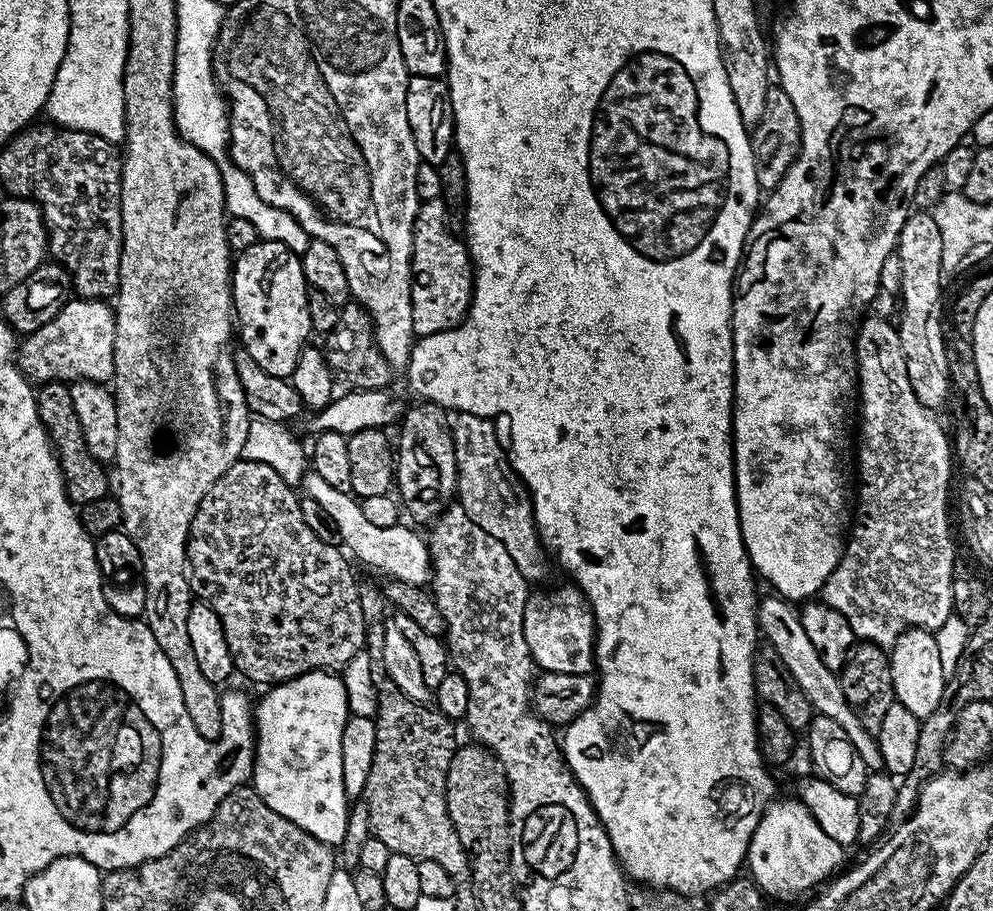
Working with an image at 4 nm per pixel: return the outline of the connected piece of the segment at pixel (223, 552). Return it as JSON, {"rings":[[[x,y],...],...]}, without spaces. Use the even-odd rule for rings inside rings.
{"rings":[[[238,459],[232,463],[230,470],[226,470],[226,474],[222,474],[222,478],[218,478],[218,482],[214,482],[214,486],[210,486],[206,498],[202,498],[194,514],[188,531],[188,581],[192,587],[192,595],[197,601],[209,604],[214,614],[218,614],[222,630],[226,634],[226,646],[230,646],[233,669],[237,673],[241,672],[246,679],[253,680],[256,684],[264,684],[263,686],[281,684],[307,672],[343,669],[366,644],[364,615],[360,605],[360,584],[348,565],[349,557],[337,545],[322,542],[322,538],[318,538],[318,534],[314,534],[314,530],[306,526],[300,509],[301,497],[292,492],[295,492],[293,485],[284,481],[273,466],[264,462]]]}

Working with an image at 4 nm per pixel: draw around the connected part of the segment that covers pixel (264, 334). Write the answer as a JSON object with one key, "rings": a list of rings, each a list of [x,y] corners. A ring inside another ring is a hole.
{"rings":[[[261,239],[250,250],[239,253],[235,257],[232,270],[232,302],[234,305],[234,320],[238,325],[238,340],[243,351],[258,362],[258,366],[268,376],[281,378],[291,377],[294,366],[300,357],[300,351],[306,346],[304,340],[312,332],[312,323],[308,313],[308,281],[300,265],[300,256],[290,251],[282,242]]]}

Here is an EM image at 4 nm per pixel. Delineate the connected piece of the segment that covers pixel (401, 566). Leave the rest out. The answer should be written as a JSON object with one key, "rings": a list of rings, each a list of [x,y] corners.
{"rings":[[[307,473],[302,481],[305,495],[316,502],[330,514],[337,523],[341,545],[355,558],[388,574],[393,581],[425,587],[431,581],[432,560],[425,537],[398,523],[392,527],[380,527],[367,521],[362,513],[359,501],[349,492],[335,490],[315,473]]]}

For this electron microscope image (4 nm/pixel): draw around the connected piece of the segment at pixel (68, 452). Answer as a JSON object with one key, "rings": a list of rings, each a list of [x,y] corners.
{"rings":[[[44,382],[39,385],[36,392],[36,405],[38,406],[38,418],[42,422],[42,426],[48,432],[48,438],[52,441],[52,447],[56,449],[56,456],[60,459],[60,469],[64,475],[64,488],[68,491],[68,499],[77,506],[83,506],[86,502],[94,502],[98,498],[109,495],[110,488],[108,488],[108,476],[110,480],[110,472],[108,472],[105,465],[98,458],[94,458],[94,454],[90,454],[90,446],[86,446],[86,438],[82,438],[82,425],[78,423],[78,414],[74,414],[74,401],[70,399],[70,387],[64,382]]]}

